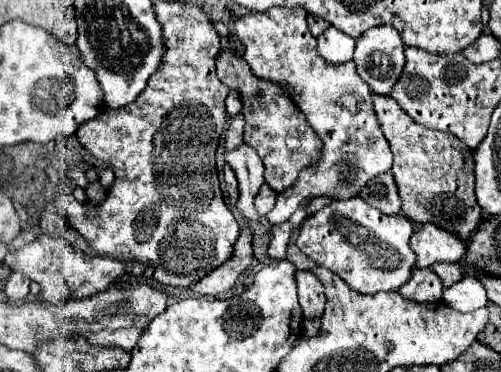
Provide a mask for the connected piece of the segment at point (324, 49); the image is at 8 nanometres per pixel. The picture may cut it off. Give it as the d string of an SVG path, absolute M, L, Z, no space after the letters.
M330 26L330 30L326 30L322 36L318 36L318 54L330 62L352 60L354 46L356 46L356 40L350 38L348 34L342 34L334 26Z

